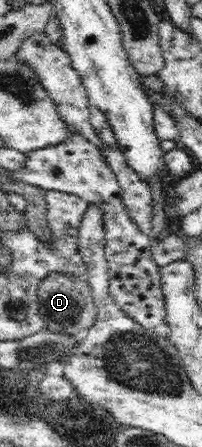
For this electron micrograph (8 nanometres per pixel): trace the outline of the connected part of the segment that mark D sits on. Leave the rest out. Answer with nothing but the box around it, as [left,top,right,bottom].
[37,272,97,336]

